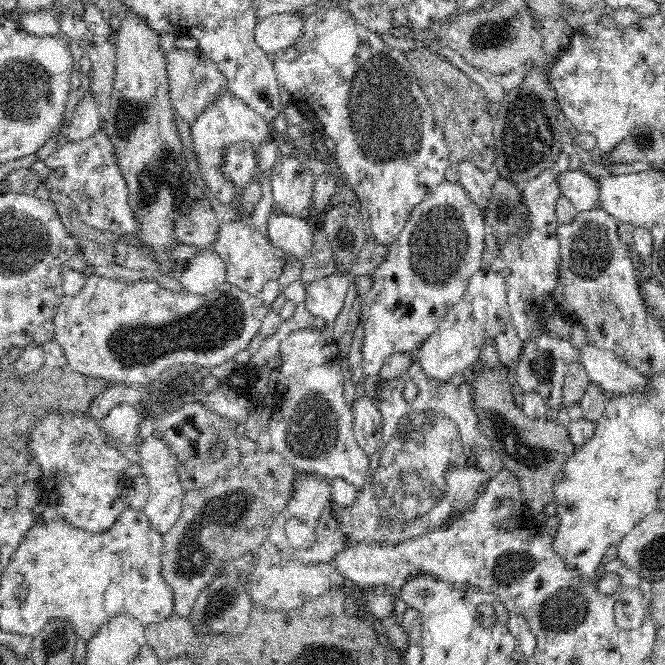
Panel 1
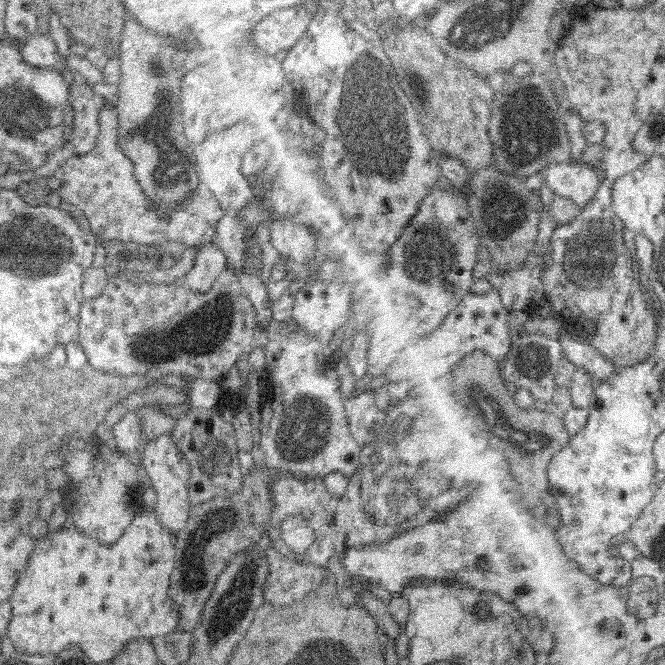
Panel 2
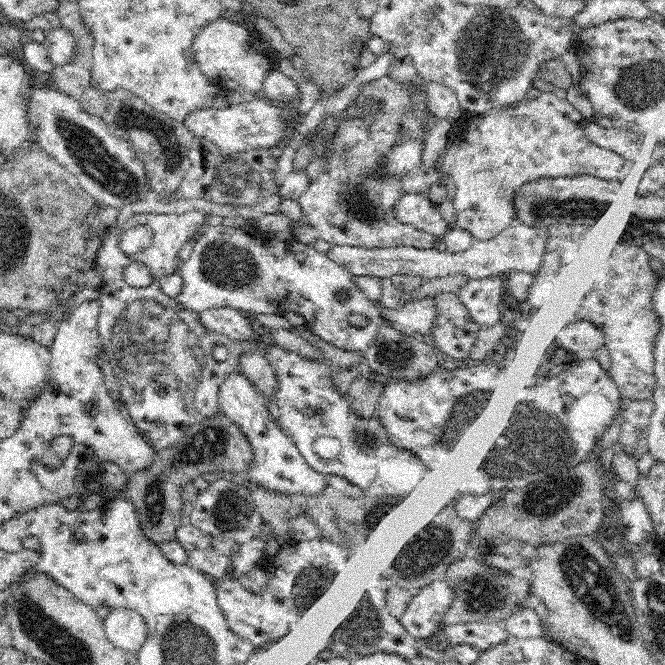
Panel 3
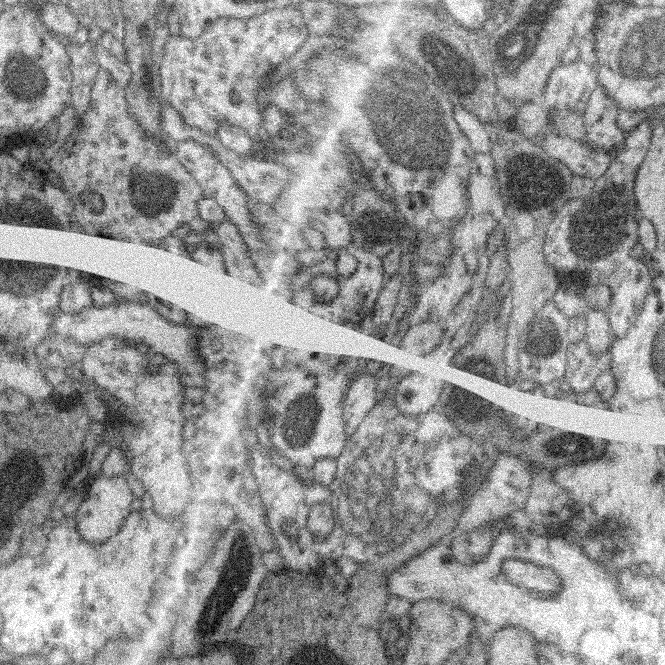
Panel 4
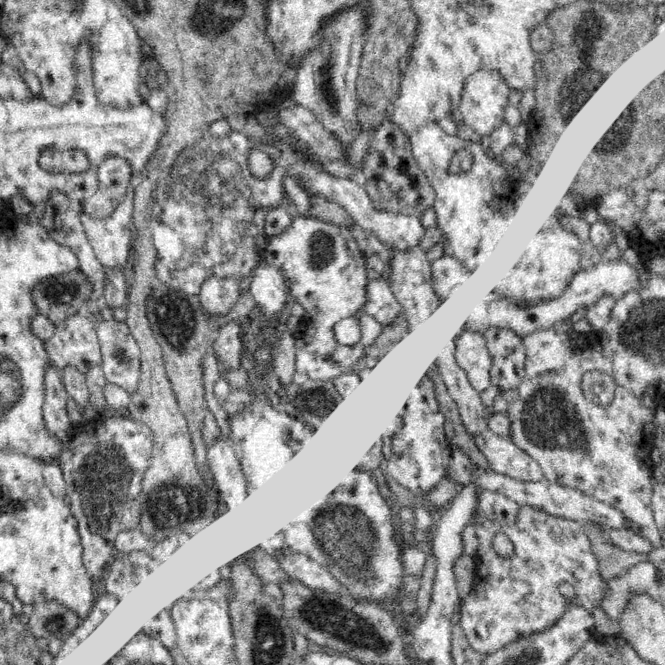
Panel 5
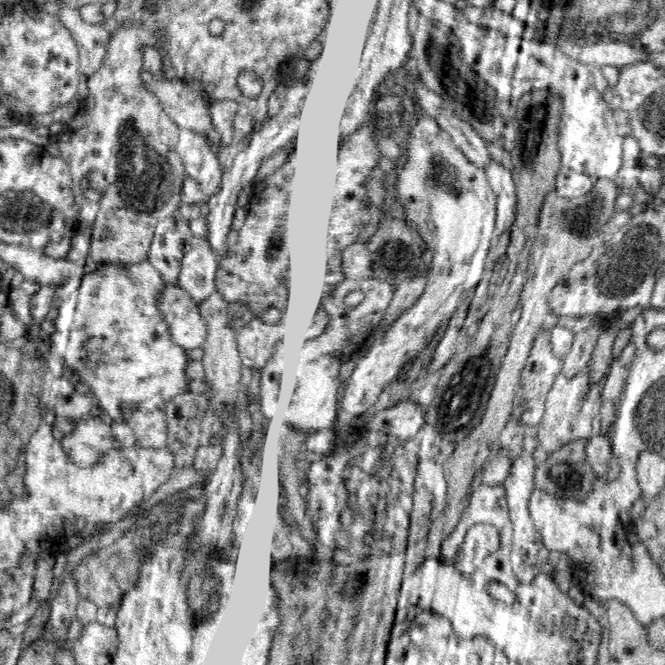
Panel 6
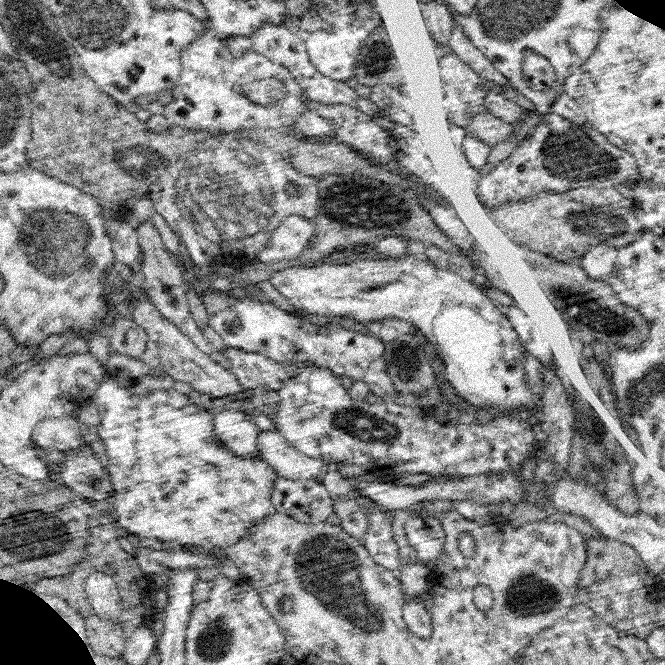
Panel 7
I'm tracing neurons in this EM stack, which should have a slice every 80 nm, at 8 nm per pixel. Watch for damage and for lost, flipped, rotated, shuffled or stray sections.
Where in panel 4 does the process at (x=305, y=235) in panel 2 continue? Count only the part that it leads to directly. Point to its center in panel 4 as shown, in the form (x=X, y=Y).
(x=331, y=222)

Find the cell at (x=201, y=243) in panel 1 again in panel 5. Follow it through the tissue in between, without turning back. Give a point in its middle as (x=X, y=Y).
(x=573, y=442)

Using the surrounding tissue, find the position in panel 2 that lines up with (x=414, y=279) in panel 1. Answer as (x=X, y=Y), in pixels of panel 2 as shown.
(x=403, y=288)

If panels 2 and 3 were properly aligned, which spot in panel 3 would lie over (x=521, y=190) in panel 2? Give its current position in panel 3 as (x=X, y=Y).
(x=426, y=565)

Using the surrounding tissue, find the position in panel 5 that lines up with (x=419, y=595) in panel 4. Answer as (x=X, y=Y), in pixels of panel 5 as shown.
(x=145, y=115)

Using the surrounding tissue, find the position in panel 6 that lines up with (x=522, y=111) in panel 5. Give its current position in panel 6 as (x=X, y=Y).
(x=49, y=417)

